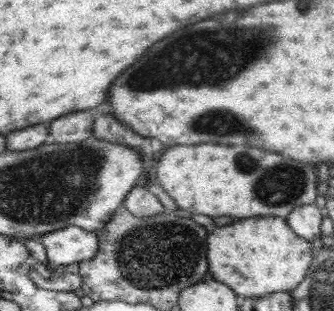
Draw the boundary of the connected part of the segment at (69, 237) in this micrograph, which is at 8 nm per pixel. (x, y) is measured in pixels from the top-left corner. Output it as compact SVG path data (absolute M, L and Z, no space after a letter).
M68 226L63 230L41 237L48 261L57 265L69 265L93 260L100 251L100 238L94 231L86 231L78 226Z

